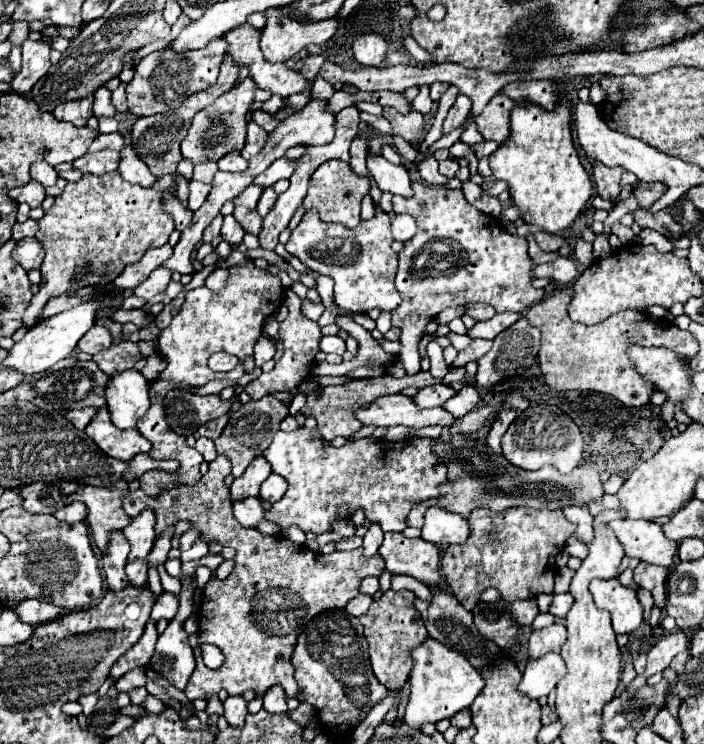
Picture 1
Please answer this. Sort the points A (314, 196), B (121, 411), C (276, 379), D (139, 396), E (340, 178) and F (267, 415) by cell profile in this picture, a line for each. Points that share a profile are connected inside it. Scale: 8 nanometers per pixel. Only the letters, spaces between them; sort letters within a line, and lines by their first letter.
A E
B D
C
F

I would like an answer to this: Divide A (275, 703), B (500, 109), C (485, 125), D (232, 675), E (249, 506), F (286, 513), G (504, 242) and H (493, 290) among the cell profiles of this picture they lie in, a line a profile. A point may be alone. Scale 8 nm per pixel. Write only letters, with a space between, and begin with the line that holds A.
A
B C
D
E
F
G H

